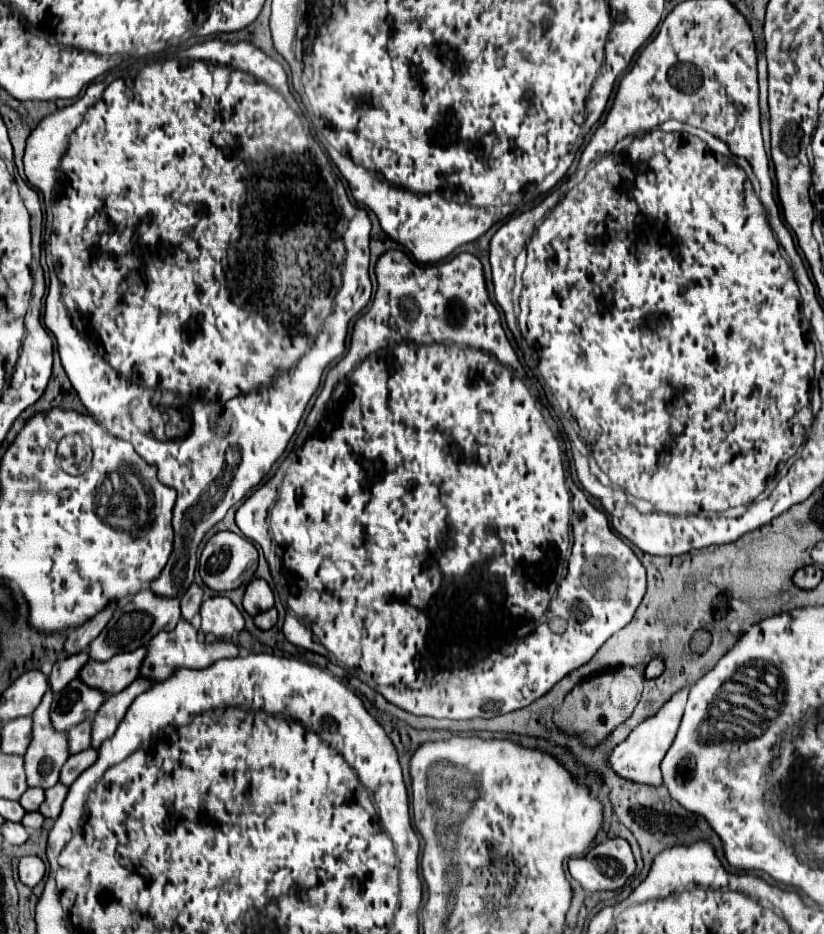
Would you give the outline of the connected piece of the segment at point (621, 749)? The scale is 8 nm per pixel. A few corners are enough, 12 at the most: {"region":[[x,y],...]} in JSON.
{"region":[[681,689],[609,753],[619,777],[661,785],[659,761],[677,735]]}

